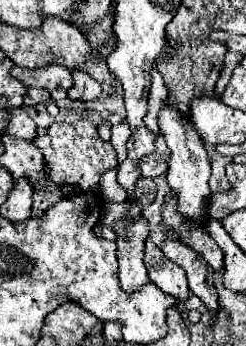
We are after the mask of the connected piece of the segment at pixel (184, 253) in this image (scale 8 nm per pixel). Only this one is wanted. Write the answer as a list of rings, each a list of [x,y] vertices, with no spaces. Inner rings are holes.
[[[167,236],[165,244],[161,246],[161,252],[175,260],[185,272],[187,272],[187,280],[189,280],[189,290],[203,300],[203,304],[209,308],[211,312],[211,322],[217,320],[217,312],[219,312],[219,296],[215,292],[213,286],[213,270],[207,262],[203,262],[203,258],[199,258],[199,254],[195,254],[195,250],[191,250],[189,246],[185,246],[183,242],[179,242],[177,238]]]

